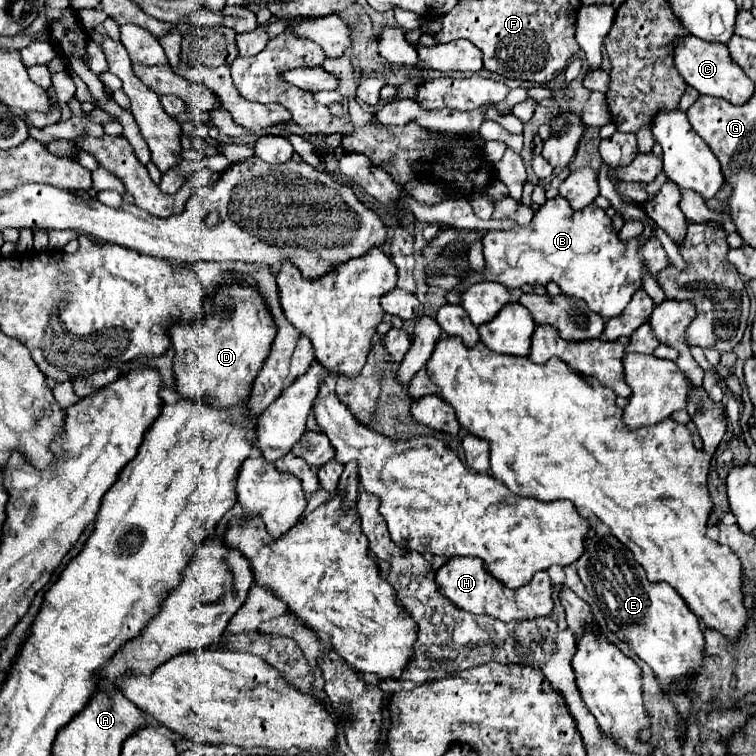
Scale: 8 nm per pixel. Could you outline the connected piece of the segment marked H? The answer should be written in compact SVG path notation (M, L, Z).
M452 557L442 569L436 573L438 587L444 589L444 597L450 599L456 607L470 611L470 613L484 613L496 617L500 621L514 621L514 619L534 619L544 617L552 611L552 581L546 571L540 571L532 577L532 581L518 589L508 589L504 583L488 575L484 571L482 559L476 557Z

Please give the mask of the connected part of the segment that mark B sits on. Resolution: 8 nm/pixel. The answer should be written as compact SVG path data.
M560 195L548 199L544 203L544 209L534 211L534 217L528 225L514 225L508 231L488 231L484 235L484 271L482 273L470 269L468 261L462 259L462 253L464 253L462 245L456 245L456 249L454 249L454 255L458 257L456 269L464 271L464 275L462 275L462 283L460 283L462 289L454 287L446 293L446 301L450 305L460 305L460 295L464 293L464 289L468 289L470 285L474 285L478 281L498 281L506 289L520 289L522 285L548 285L550 281L554 281L560 287L562 295L584 299L588 303L588 307L604 319L616 317L624 311L624 307L630 303L632 295L638 289L642 289L644 275L656 277L660 271L664 271L670 265L670 259L656 237L646 239L644 235L638 235L638 237L630 239L630 243L620 241L618 231L614 229L612 219L606 215L604 209L590 204L584 209L574 211L568 201Z

